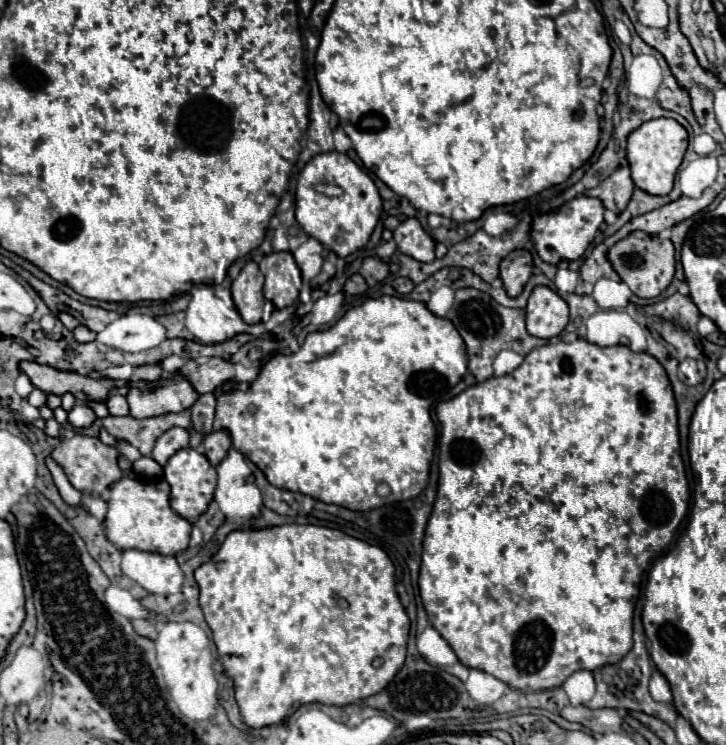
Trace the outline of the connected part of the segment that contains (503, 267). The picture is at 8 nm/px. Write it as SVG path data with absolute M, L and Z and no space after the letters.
M526 249L512 251L502 263L500 263L500 279L504 283L504 289L510 297L518 297L526 285L526 281L532 275L532 255Z

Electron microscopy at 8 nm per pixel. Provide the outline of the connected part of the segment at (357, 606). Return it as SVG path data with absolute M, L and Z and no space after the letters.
M282 525L282 527L262 529L262 531L254 531L254 529L232 531L224 539L218 553L208 563L204 563L196 569L194 577L200 587L200 607L204 611L206 623L212 629L220 661L222 661L228 677L234 681L234 695L236 695L236 703L240 707L242 721L252 729L280 723L280 721L288 719L300 705L306 705L306 703L318 701L324 705L344 707L344 705L356 703L360 699L366 699L370 695L376 695L382 689L386 689L386 685L396 677L396 673L402 669L402 665L406 661L410 619L408 619L406 609L400 603L398 593L396 593L394 565L392 565L390 557L380 547L370 545L360 539L354 539L338 529L328 529L328 527L318 527L318 525Z

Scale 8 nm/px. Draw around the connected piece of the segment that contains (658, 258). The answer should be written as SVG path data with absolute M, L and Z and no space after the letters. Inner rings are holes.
M634 231L626 239L618 241L610 253L608 261L618 271L620 279L638 295L638 297L658 297L674 279L676 259L674 245L670 239L660 239L658 235L648 235L644 231Z

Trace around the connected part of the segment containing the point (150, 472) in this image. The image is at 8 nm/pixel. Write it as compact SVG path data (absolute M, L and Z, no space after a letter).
M140 457L138 461L132 463L132 467L134 467L136 475L144 475L144 477L160 477L162 475L162 467L152 457Z

